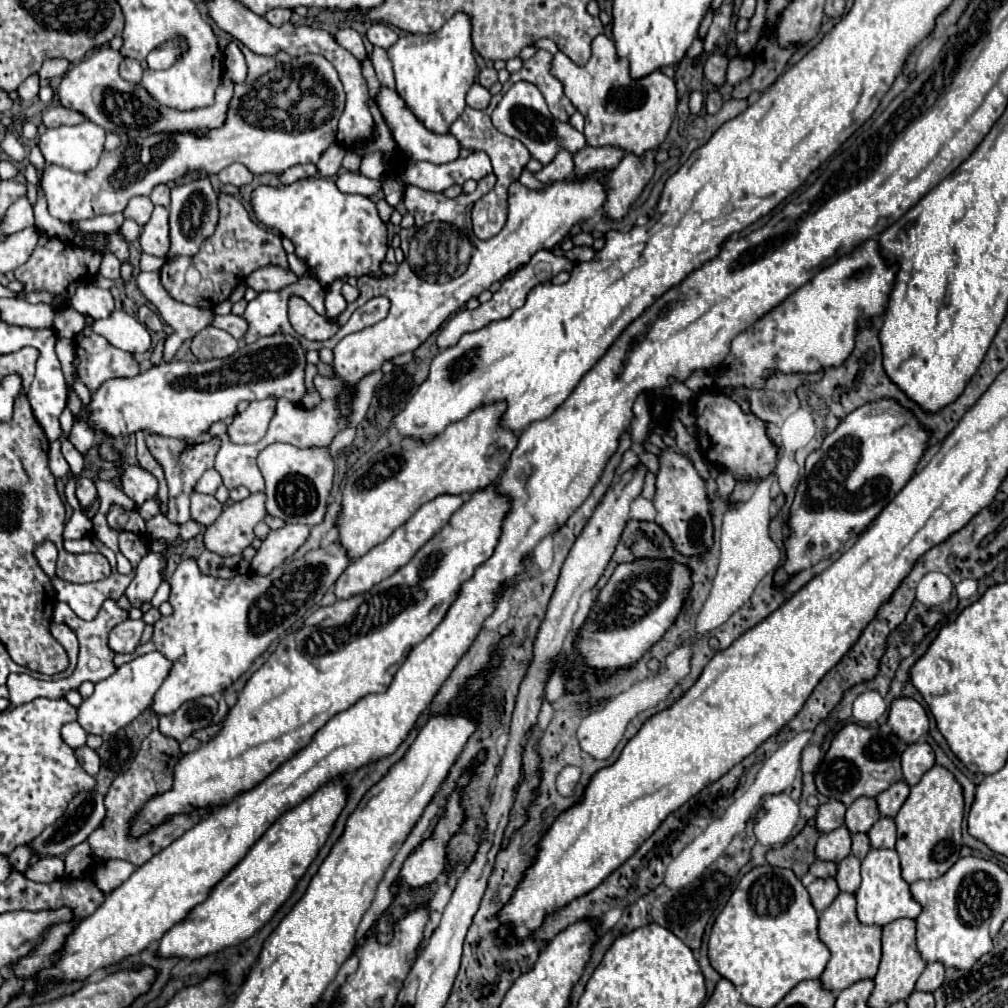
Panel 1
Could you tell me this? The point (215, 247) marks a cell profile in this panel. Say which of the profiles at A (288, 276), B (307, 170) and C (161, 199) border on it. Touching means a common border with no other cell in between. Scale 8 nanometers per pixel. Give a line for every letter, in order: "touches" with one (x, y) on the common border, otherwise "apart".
A: touches (263, 266)
B: apart
C: apart

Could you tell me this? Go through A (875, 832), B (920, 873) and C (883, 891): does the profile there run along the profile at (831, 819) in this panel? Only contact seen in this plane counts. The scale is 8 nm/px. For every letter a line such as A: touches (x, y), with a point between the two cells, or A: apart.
A: apart
B: apart
C: apart

